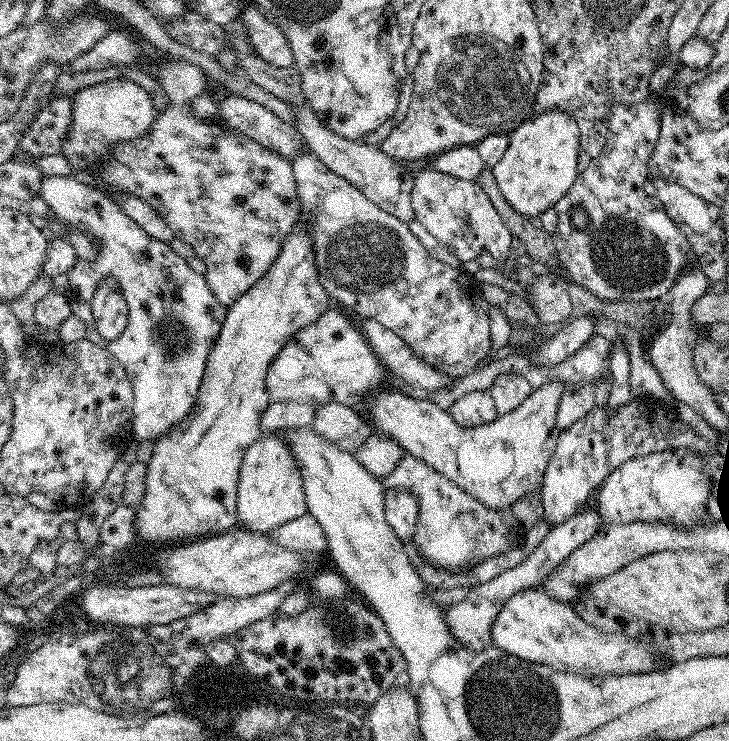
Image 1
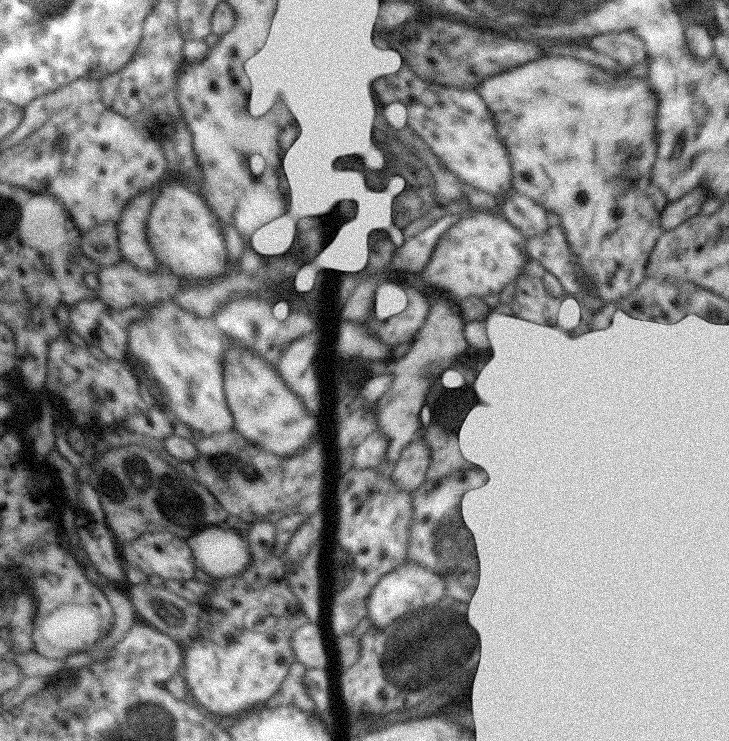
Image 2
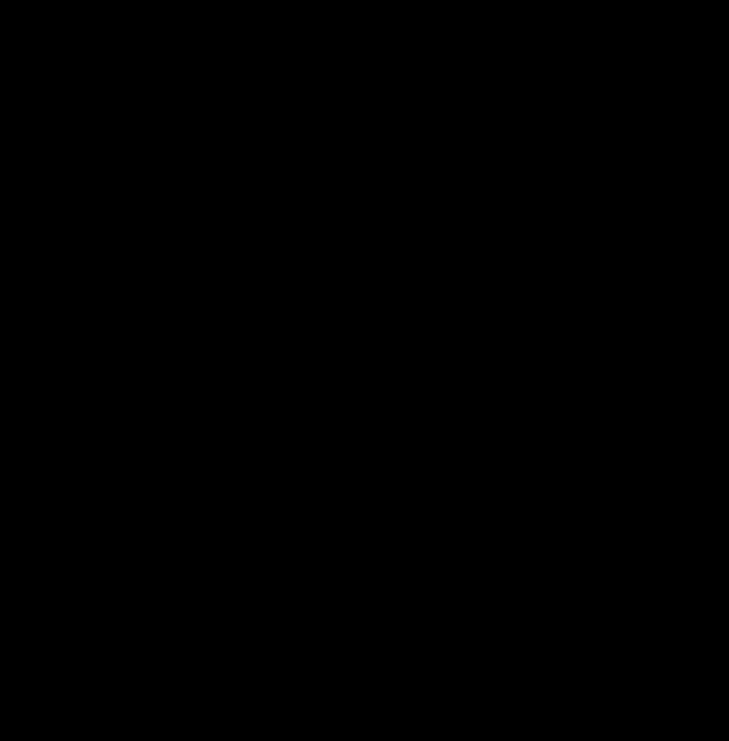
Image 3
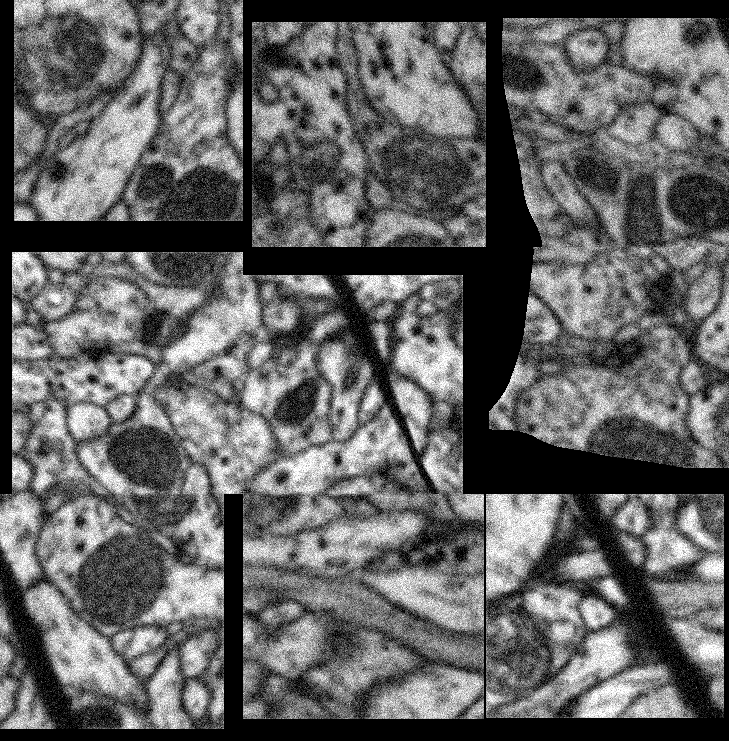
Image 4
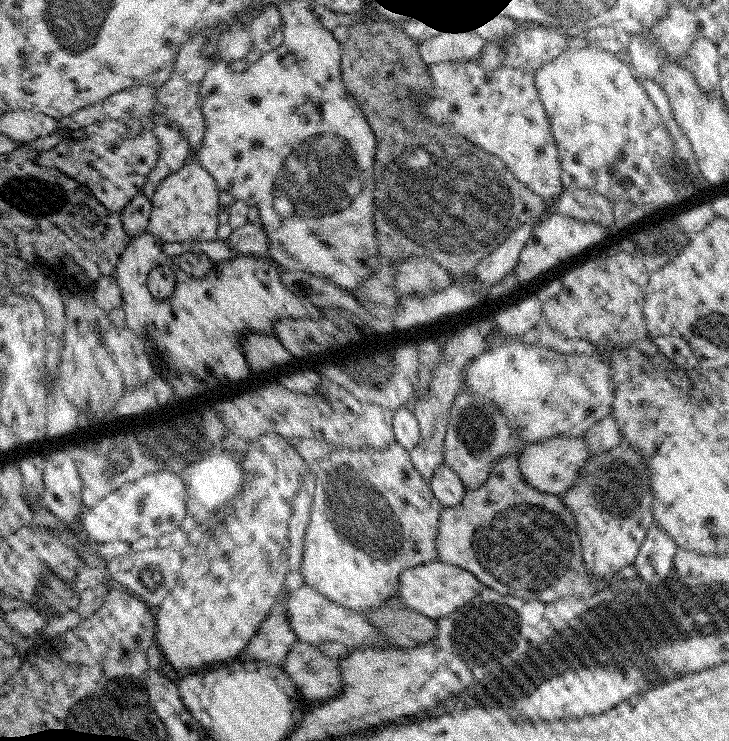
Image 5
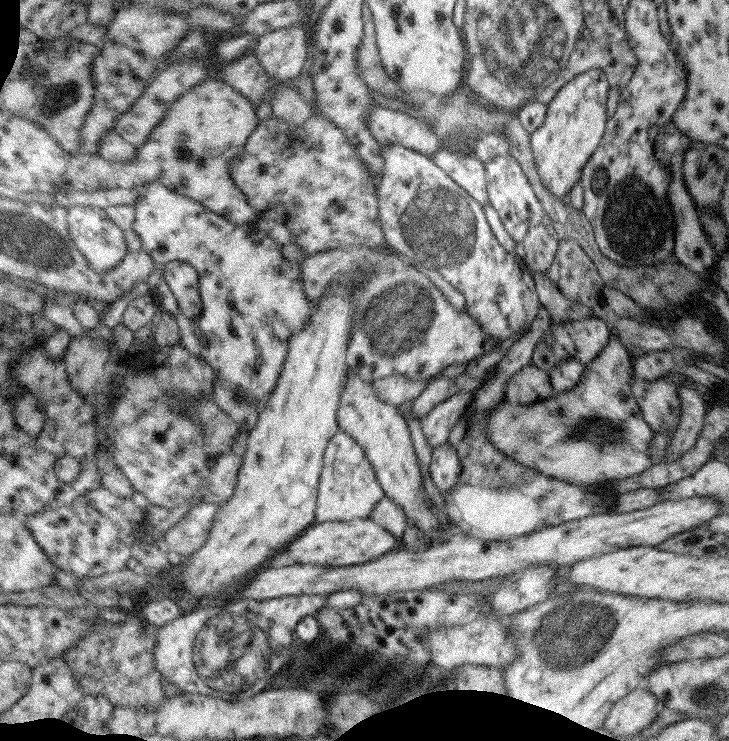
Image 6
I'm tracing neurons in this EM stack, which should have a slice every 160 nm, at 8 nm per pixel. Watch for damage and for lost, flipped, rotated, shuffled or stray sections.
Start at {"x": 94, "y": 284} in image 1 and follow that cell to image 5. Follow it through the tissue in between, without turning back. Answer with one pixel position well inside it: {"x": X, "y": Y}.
{"x": 198, "y": 345}

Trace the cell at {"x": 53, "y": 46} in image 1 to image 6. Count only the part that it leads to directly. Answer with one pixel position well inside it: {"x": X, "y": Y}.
{"x": 46, "y": 85}

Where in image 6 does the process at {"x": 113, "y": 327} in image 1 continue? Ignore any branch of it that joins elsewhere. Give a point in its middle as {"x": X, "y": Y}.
{"x": 184, "y": 279}

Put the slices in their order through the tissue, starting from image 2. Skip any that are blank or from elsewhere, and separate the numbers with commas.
2, 5, 4, 6, 1

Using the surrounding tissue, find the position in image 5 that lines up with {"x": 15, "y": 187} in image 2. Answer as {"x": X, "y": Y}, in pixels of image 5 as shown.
{"x": 55, "y": 180}

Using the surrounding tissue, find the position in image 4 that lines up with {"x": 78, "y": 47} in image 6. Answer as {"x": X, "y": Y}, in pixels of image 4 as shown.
{"x": 331, "y": 327}

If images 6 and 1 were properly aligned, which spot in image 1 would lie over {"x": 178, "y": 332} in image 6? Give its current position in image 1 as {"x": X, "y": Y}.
{"x": 99, "y": 335}

